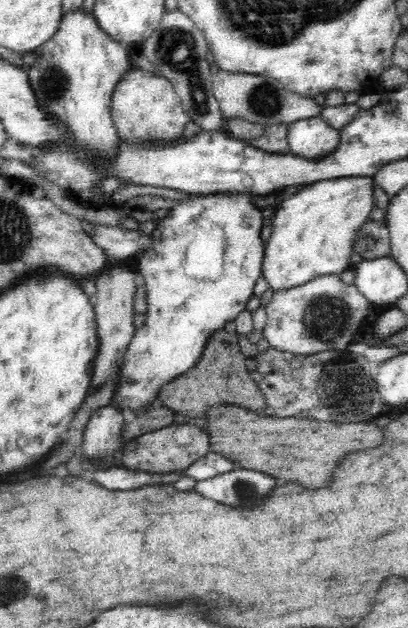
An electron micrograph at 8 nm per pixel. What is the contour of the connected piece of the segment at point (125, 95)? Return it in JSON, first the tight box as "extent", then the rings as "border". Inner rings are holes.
{"extent":[112,68,189,141],"border":[[[140,68],[129,70],[115,86],[112,93],[112,119],[118,135],[135,141],[178,139],[183,136],[189,116],[175,92],[173,84],[157,73],[144,72]]]}

